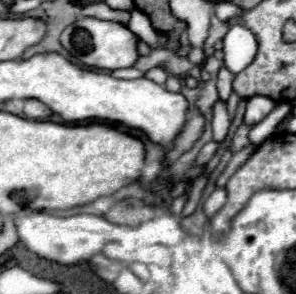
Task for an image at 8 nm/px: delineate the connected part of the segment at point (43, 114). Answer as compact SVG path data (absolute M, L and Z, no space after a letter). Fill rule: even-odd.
M25 100L25 108L23 108L25 116L31 120L45 120L47 116L51 116L53 112L39 100Z

